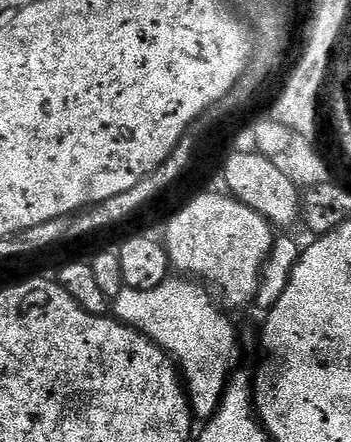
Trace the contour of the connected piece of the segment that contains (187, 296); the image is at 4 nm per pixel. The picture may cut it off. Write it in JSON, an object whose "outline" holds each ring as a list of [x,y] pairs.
{"outline":[[[170,277],[163,285],[155,285],[155,289],[126,287],[111,301],[112,314],[120,323],[146,335],[177,364],[189,405],[201,421],[209,420],[219,409],[225,387],[234,374],[233,358],[237,355],[237,331],[225,323],[224,313],[213,304],[212,298],[200,282],[189,277]]]}

